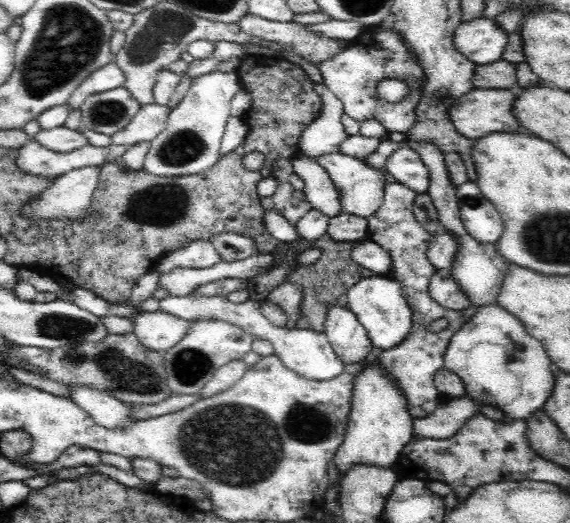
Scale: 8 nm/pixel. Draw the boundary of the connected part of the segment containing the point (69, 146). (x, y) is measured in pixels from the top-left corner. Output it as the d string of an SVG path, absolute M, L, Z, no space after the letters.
M65 126L55 127L55 129L40 129L33 138L39 145L57 153L71 153L88 144L87 138L78 130L73 131Z

